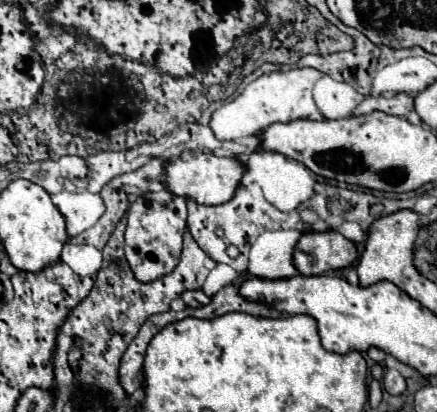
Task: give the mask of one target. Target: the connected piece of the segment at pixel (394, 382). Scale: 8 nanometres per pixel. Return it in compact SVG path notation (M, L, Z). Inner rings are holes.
M386 370L384 374L384 390L392 396L400 396L406 390L406 380L398 370Z

